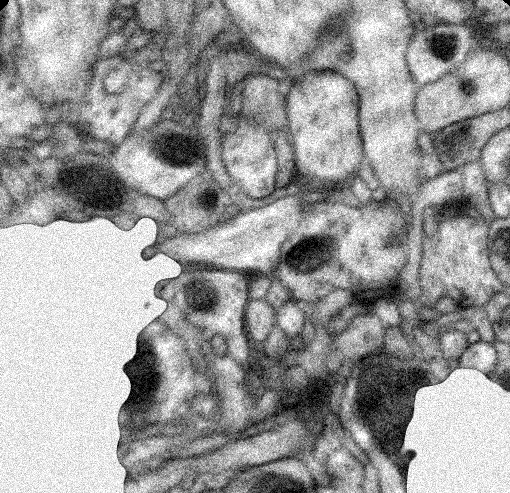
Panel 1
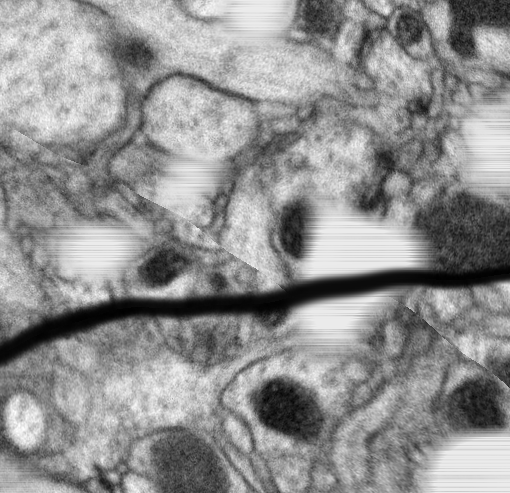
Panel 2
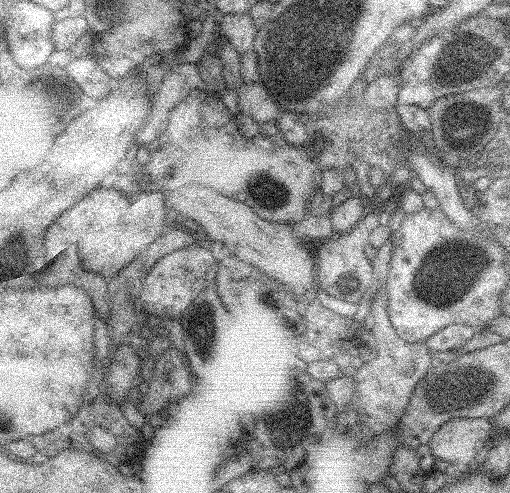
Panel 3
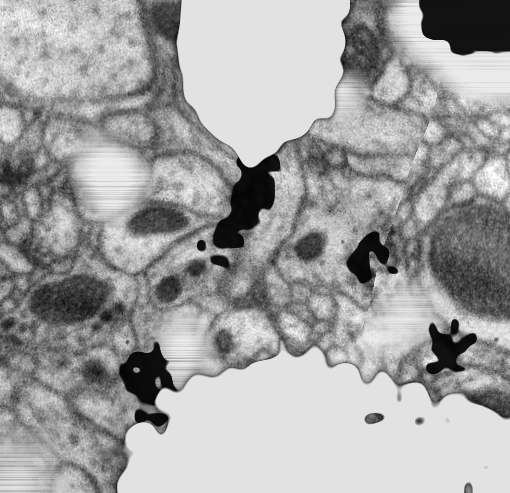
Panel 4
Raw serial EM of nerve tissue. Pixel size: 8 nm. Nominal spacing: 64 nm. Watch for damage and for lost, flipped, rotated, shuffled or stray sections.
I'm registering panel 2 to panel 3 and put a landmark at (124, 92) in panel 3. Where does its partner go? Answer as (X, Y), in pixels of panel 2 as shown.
(353, 76)

